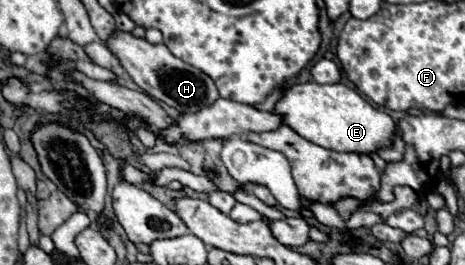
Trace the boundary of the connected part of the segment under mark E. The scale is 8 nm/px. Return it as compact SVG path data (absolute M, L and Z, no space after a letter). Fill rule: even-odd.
M298 83L292 89L286 89L286 95L276 103L274 111L284 115L284 123L308 141L342 153L372 155L378 149L390 149L396 135L394 119L388 113L372 107L360 93L344 83Z

